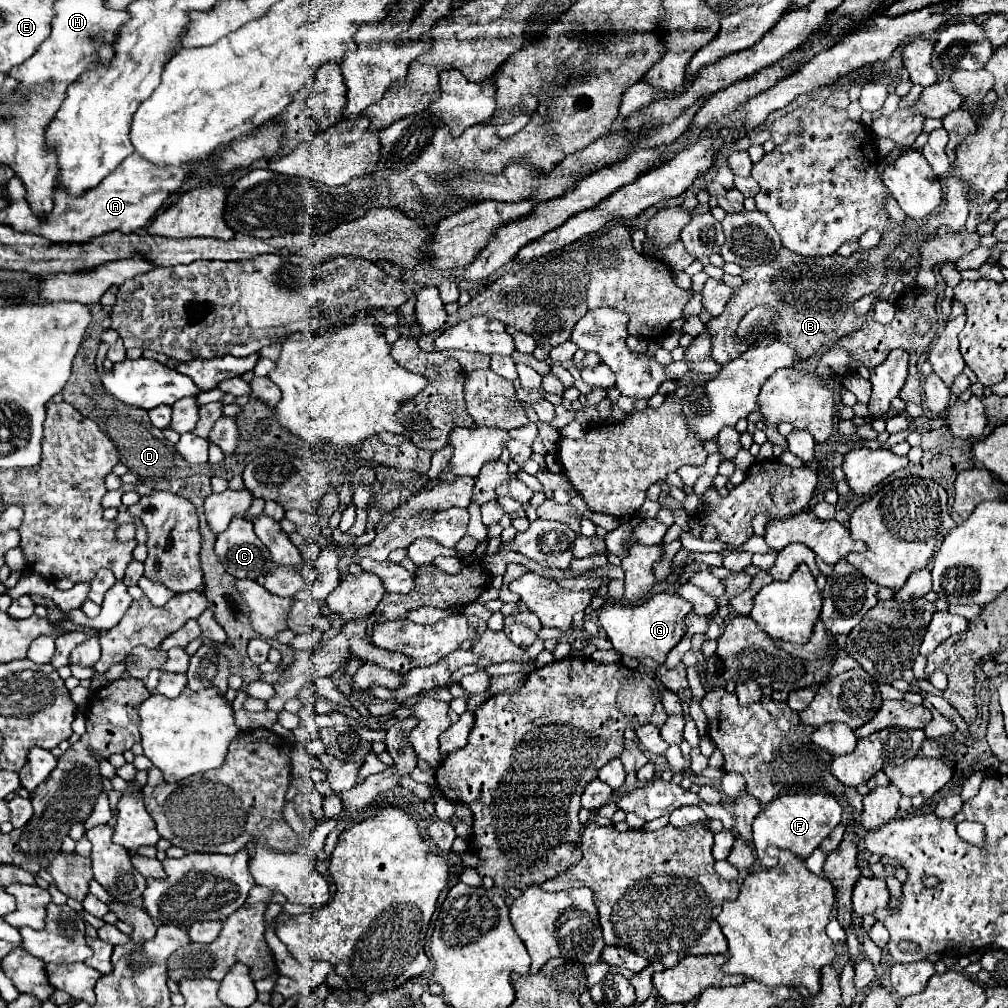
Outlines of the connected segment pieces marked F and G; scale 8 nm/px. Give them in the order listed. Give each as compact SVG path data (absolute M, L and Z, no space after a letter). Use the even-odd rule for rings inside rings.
M782 794L768 802L760 814L754 818L754 850L764 868L772 868L778 862L778 856L770 856L768 848L792 850L796 856L808 858L822 840L838 826L842 818L842 808L830 794Z
M658 592L650 600L638 606L604 606L600 610L600 626L604 628L606 636L624 656L630 658L652 658L662 664L668 652L680 642L684 636L684 618L694 606L676 594Z

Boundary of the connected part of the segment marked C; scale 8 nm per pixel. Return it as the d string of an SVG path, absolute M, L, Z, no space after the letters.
M234 516L230 526L216 536L216 554L234 578L258 580L276 566L268 548L254 534L252 522L242 516Z

